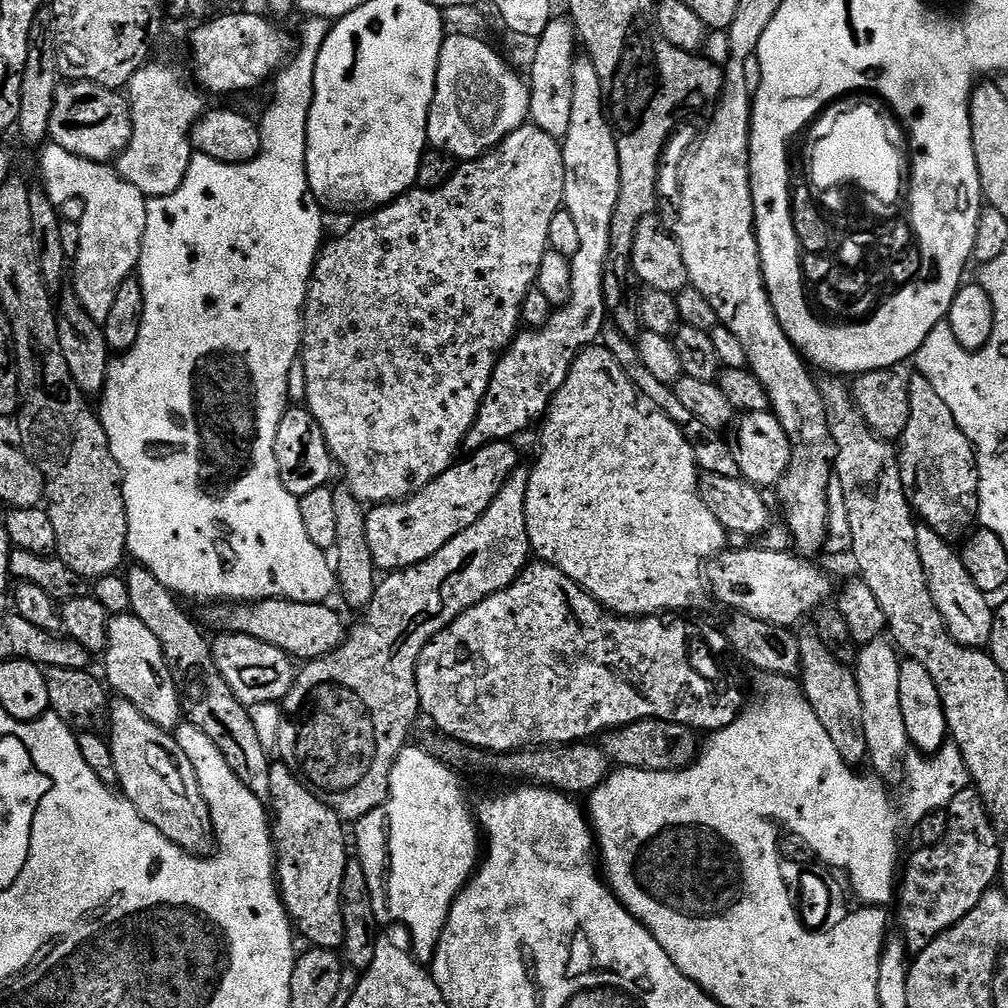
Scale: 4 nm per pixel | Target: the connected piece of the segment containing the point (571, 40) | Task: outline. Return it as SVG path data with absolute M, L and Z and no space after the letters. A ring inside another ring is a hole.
M553 18L545 32L535 41L536 53L532 56L532 80L530 79L531 123L557 138L567 137L570 130L570 114L574 114L574 66L578 59L578 33L571 19Z

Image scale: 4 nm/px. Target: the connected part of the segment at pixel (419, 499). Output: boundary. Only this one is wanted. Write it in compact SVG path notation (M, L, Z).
M515 443L487 444L471 453L465 464L453 463L434 482L430 482L406 500L369 507L366 512L366 542L370 542L370 554L377 569L385 573L426 562L442 546L446 546L458 534L462 534L494 502L498 493L504 491L504 483L512 477L518 466Z

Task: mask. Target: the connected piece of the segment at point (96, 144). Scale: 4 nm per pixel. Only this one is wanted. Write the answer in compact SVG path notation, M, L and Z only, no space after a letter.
M88 81L61 83L56 89L54 110L50 114L51 143L70 150L70 154L96 163L109 163L123 155L133 136L131 105L117 89Z

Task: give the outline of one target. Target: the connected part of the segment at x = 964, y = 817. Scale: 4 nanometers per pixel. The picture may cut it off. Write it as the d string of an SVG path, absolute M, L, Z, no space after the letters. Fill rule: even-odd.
M964 786L961 787L960 792L948 805L948 833L946 838L942 838L942 842L938 842L932 848L926 848L923 846L917 847L917 852L913 854L912 858L908 862L908 869L903 869L902 872L902 887L898 892L898 908L900 904L900 924L904 927L904 933L902 933L902 939L909 949L913 953L920 953L924 948L930 946L932 942L940 935L943 934L948 928L953 928L958 922L962 922L962 918L966 918L966 914L970 914L970 910L974 910L974 906L978 906L978 902L982 902L982 898L988 891L997 883L1000 874L1000 845L1002 843L1001 833L998 831L997 825L993 824L992 816L989 814L984 800L980 797L980 793L976 791L975 787Z

